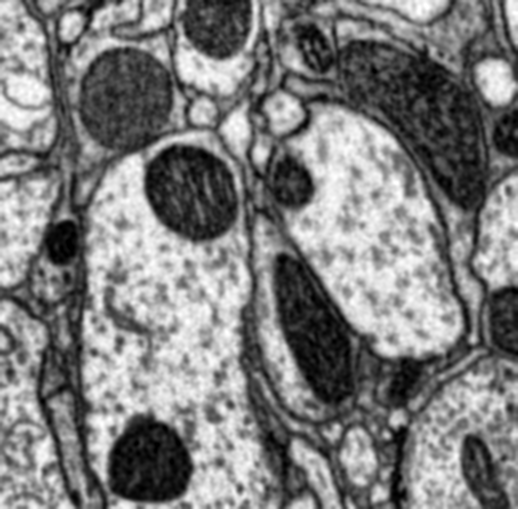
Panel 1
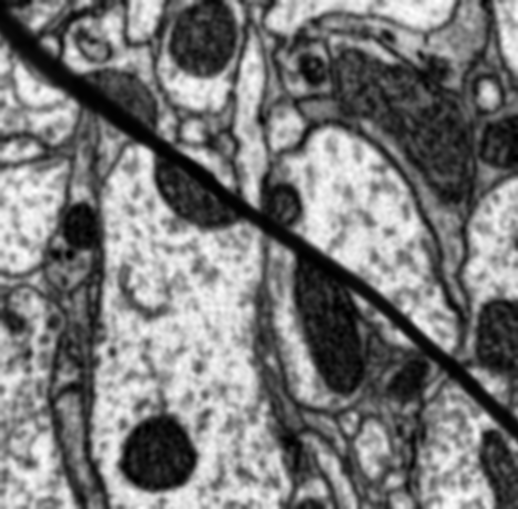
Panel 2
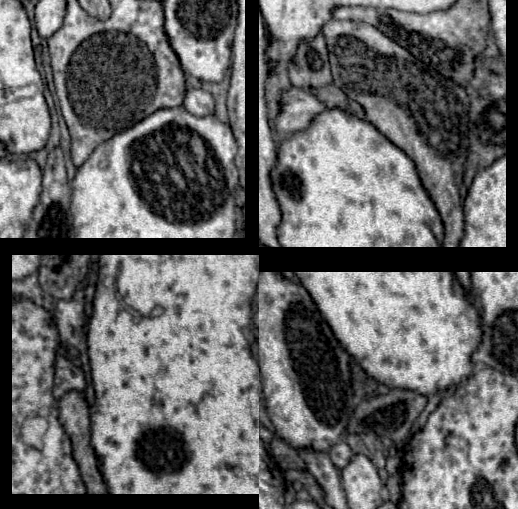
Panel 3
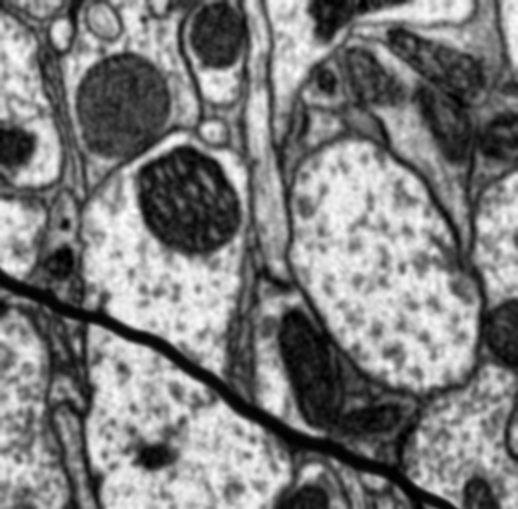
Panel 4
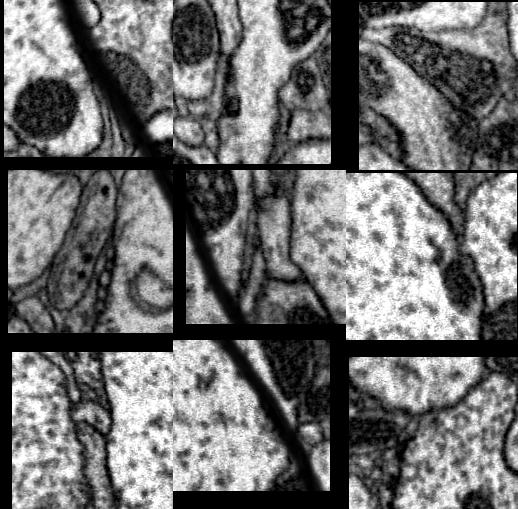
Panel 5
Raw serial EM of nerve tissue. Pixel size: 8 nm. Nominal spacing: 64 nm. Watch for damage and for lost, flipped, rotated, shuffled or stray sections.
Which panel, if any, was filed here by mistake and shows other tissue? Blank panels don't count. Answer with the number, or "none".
none

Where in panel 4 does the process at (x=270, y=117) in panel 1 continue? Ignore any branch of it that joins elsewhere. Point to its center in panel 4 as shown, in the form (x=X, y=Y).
(x=322, y=127)

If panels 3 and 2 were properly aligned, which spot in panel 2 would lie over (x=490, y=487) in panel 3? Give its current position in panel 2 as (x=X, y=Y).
(x=505, y=453)

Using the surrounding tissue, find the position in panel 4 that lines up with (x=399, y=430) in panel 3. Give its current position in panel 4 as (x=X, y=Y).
(x=392, y=428)

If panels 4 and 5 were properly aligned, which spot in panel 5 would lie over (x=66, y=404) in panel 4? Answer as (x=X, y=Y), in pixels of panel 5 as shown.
(x=87, y=418)

